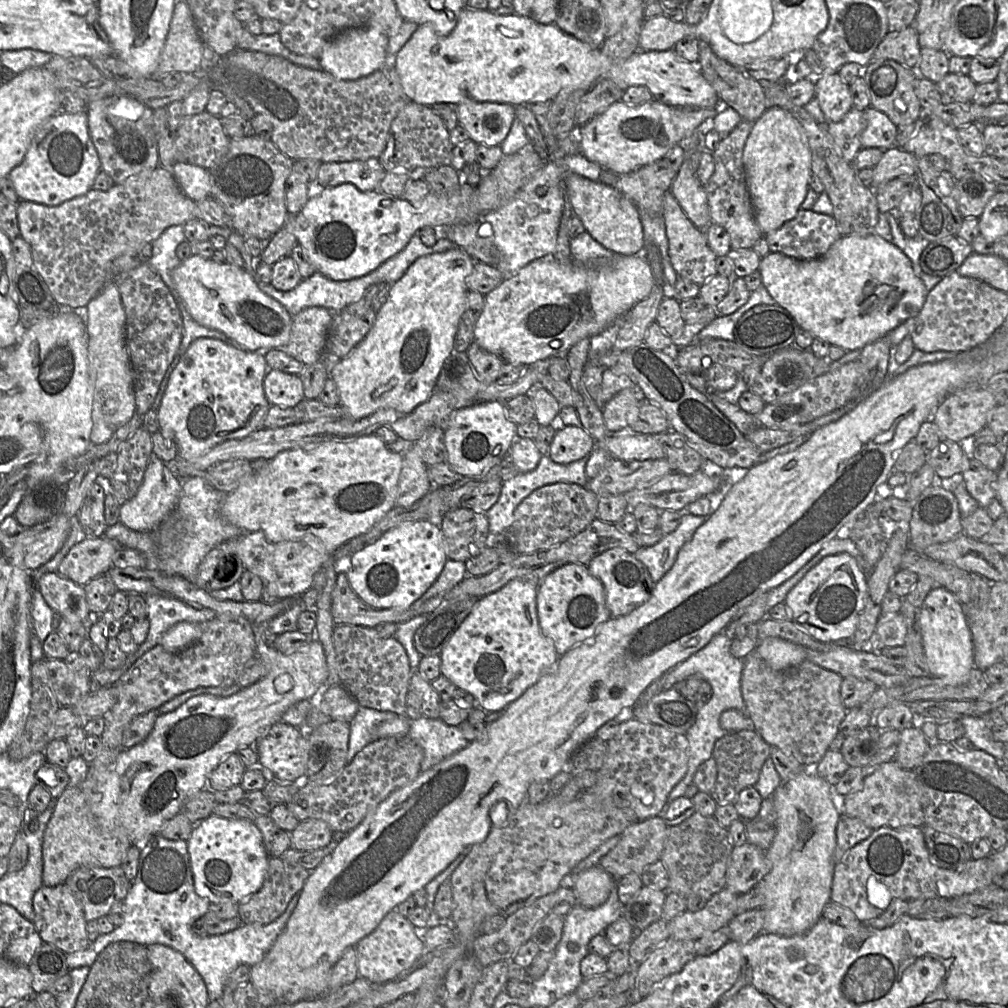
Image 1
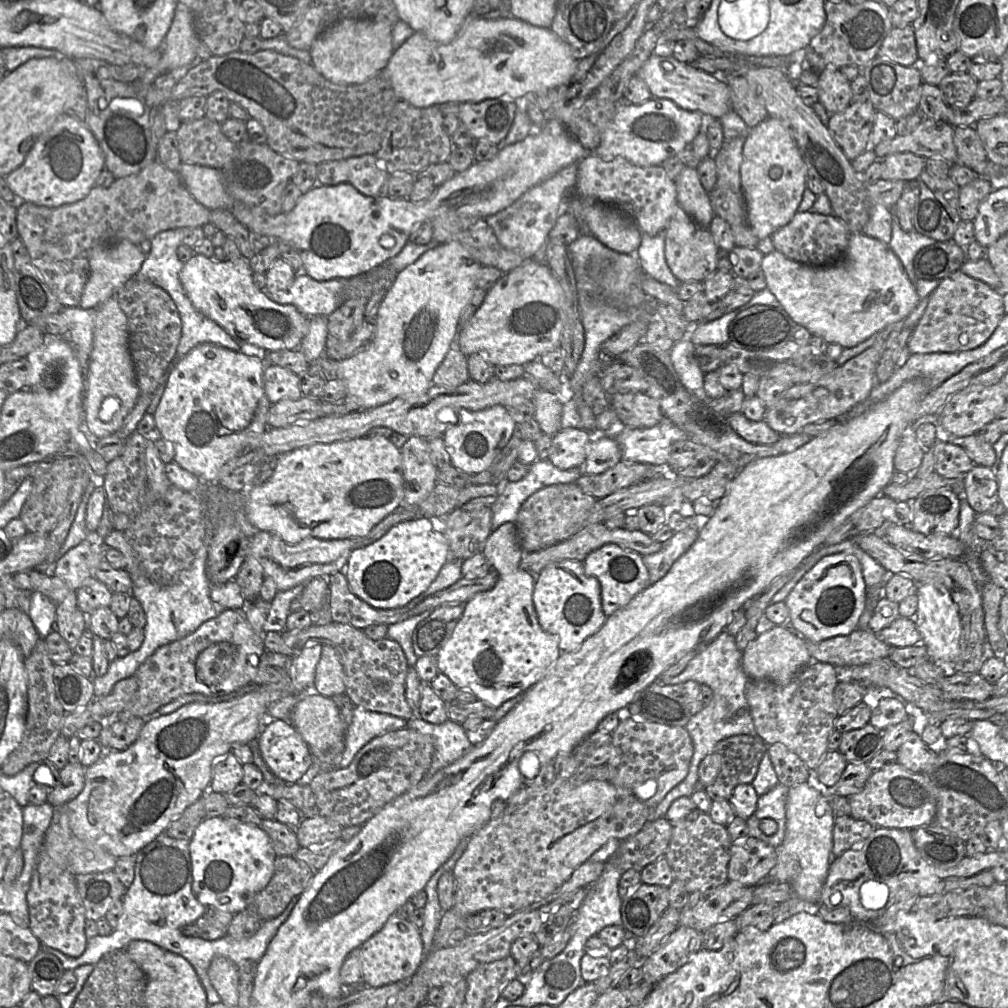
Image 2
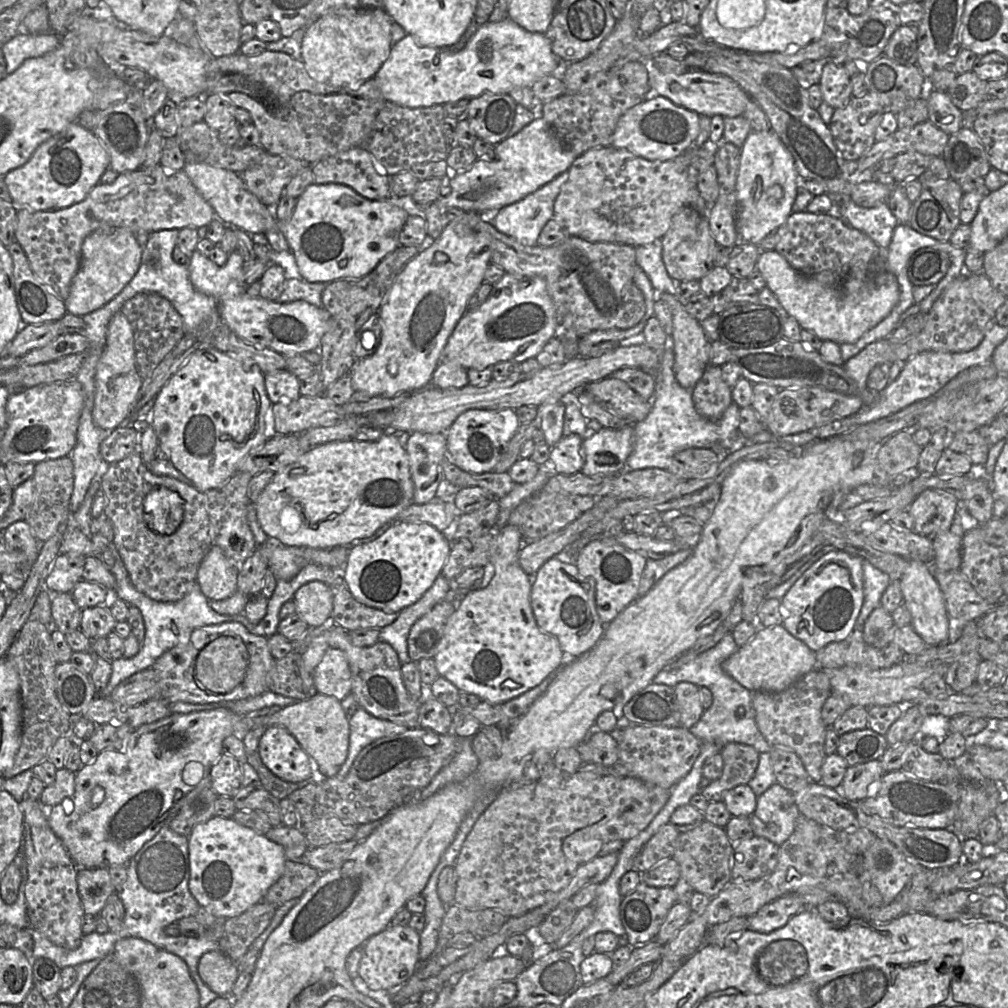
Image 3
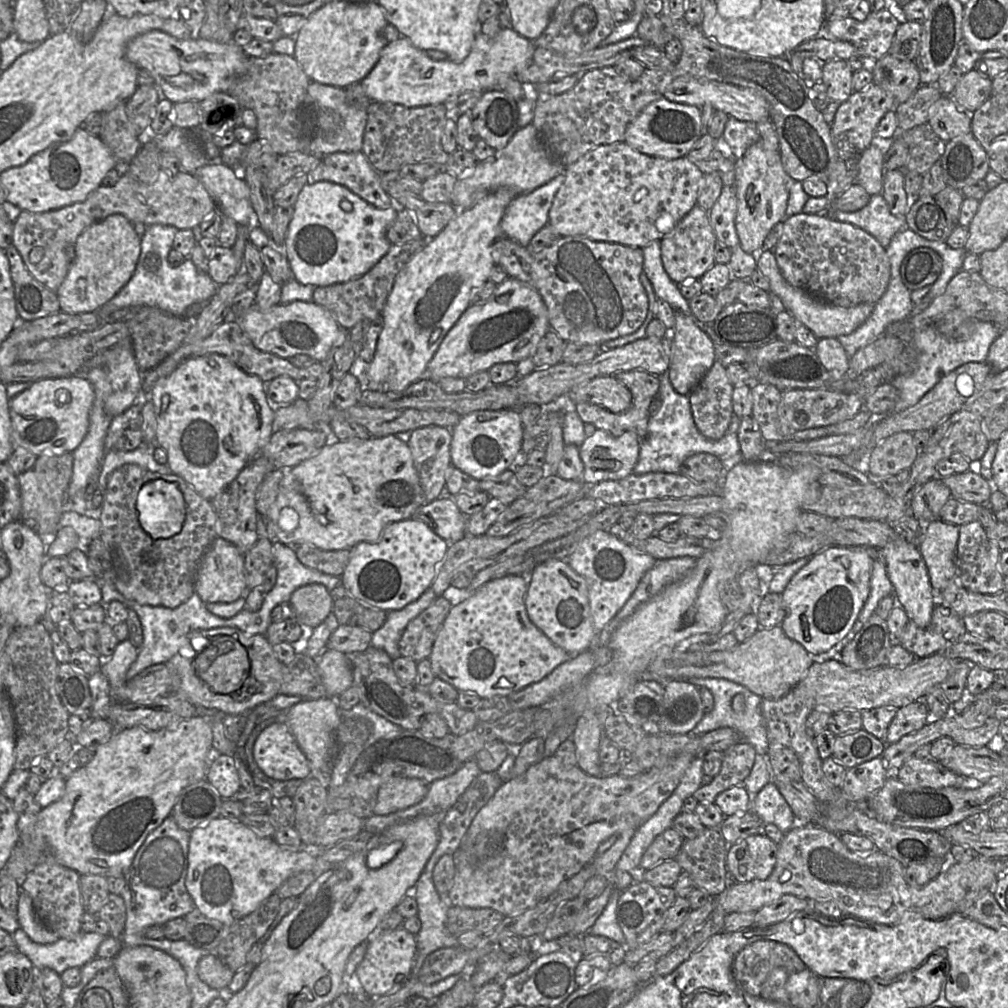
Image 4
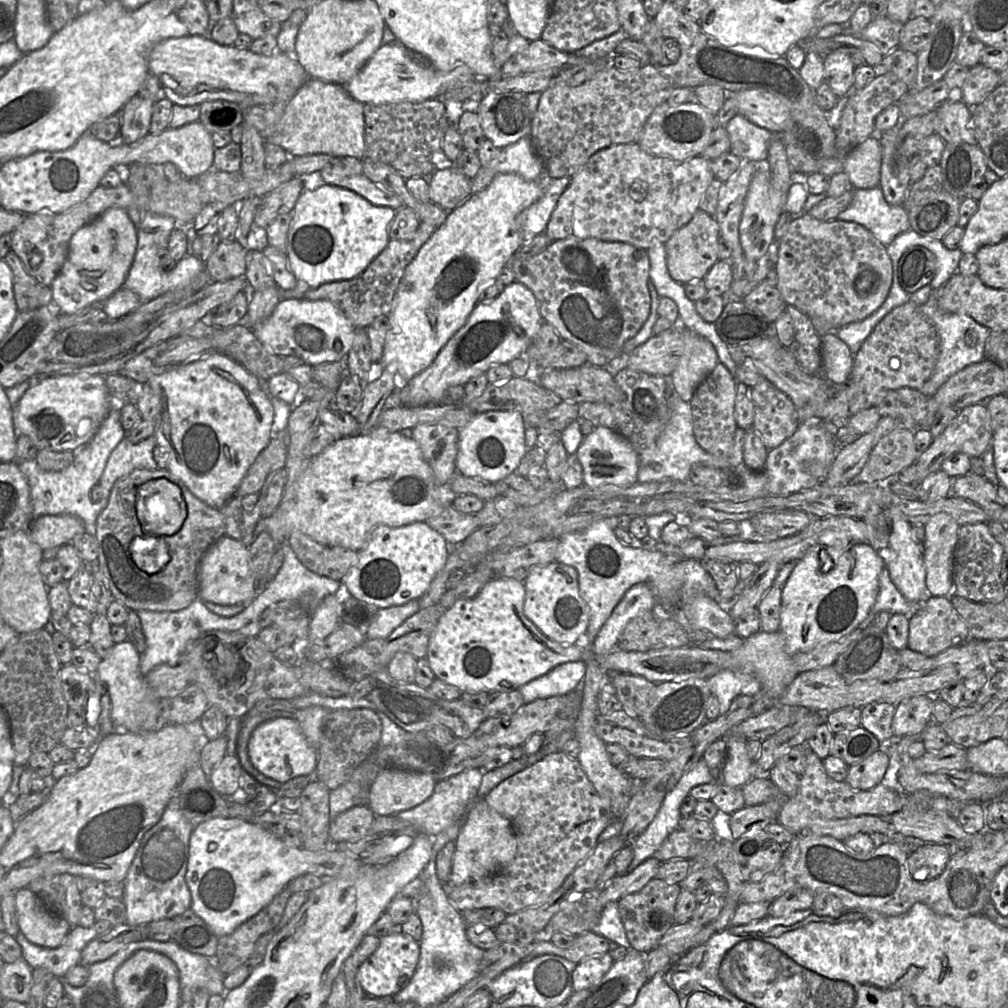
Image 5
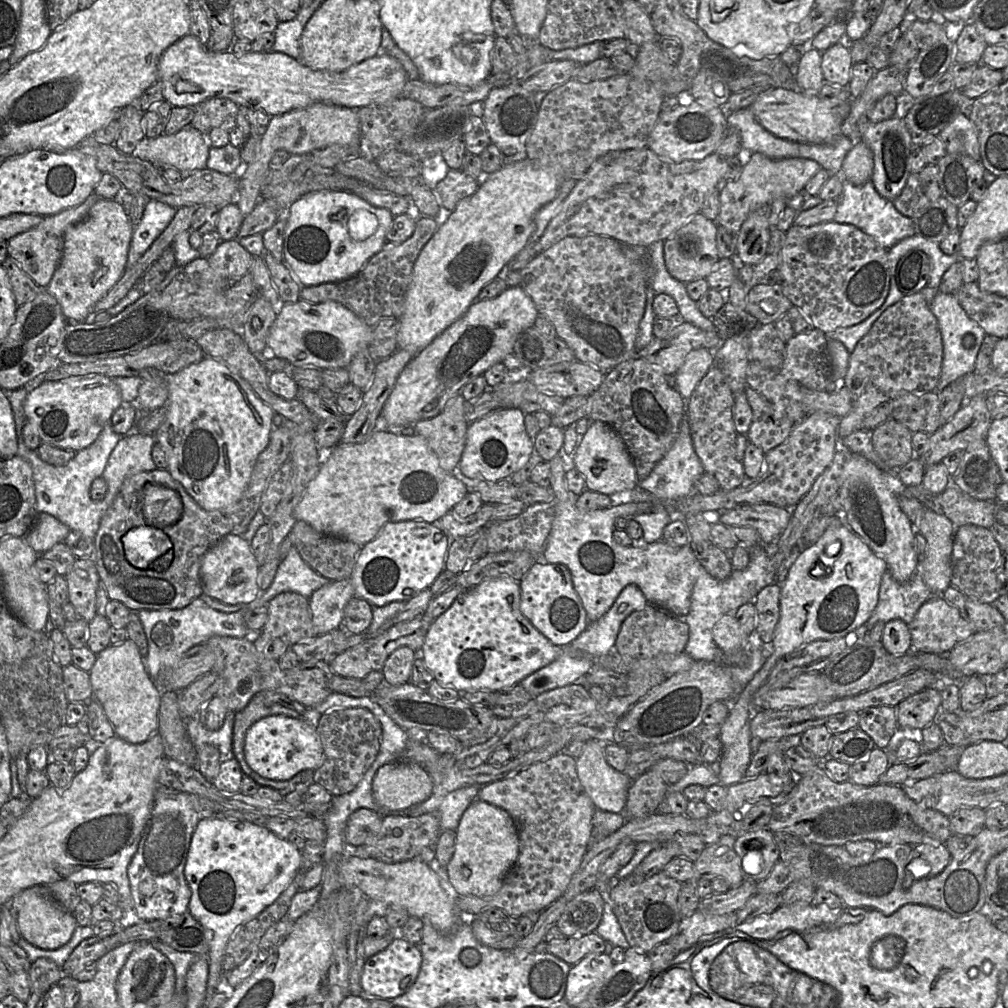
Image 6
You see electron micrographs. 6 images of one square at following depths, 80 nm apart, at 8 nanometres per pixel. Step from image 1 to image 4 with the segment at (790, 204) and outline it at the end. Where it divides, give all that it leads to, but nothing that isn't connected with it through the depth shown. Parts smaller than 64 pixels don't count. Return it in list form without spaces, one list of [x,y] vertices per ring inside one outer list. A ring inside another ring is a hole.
[[[760,140],[752,144],[736,161],[735,188],[738,207],[735,224],[740,246],[745,252],[758,254],[771,229],[785,219],[790,181],[794,180],[783,167],[780,152],[765,150]]]

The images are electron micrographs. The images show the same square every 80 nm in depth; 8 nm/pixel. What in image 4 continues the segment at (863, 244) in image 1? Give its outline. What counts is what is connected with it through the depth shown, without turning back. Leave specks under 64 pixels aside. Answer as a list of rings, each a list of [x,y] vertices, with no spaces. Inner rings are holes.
[[[762,249],[757,254],[757,269],[764,274],[770,283],[770,291],[775,293],[782,301],[785,309],[793,315],[796,320],[807,326],[818,339],[827,337],[838,337],[852,333],[863,324],[872,313],[874,303],[860,303],[852,307],[842,307],[817,299],[810,293],[789,284],[783,277],[777,264],[773,250]]]

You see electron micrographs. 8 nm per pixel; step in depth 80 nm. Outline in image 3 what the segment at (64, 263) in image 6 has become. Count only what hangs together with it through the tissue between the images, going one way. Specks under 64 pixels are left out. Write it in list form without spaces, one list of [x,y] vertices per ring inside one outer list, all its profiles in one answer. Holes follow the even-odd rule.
[[[99,228],[86,236],[81,245],[79,269],[71,281],[69,295],[64,300],[67,312],[82,317],[112,300],[138,271],[141,256],[142,248],[134,233],[127,228]]]

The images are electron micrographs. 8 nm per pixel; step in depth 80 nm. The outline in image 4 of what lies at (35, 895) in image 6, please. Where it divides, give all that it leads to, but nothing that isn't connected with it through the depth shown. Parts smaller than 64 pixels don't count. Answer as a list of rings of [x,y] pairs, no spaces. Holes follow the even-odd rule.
[[[24,891],[19,893],[16,917],[19,928],[24,930],[33,942],[51,944],[58,941],[58,935],[40,921],[34,910],[31,897]]]

